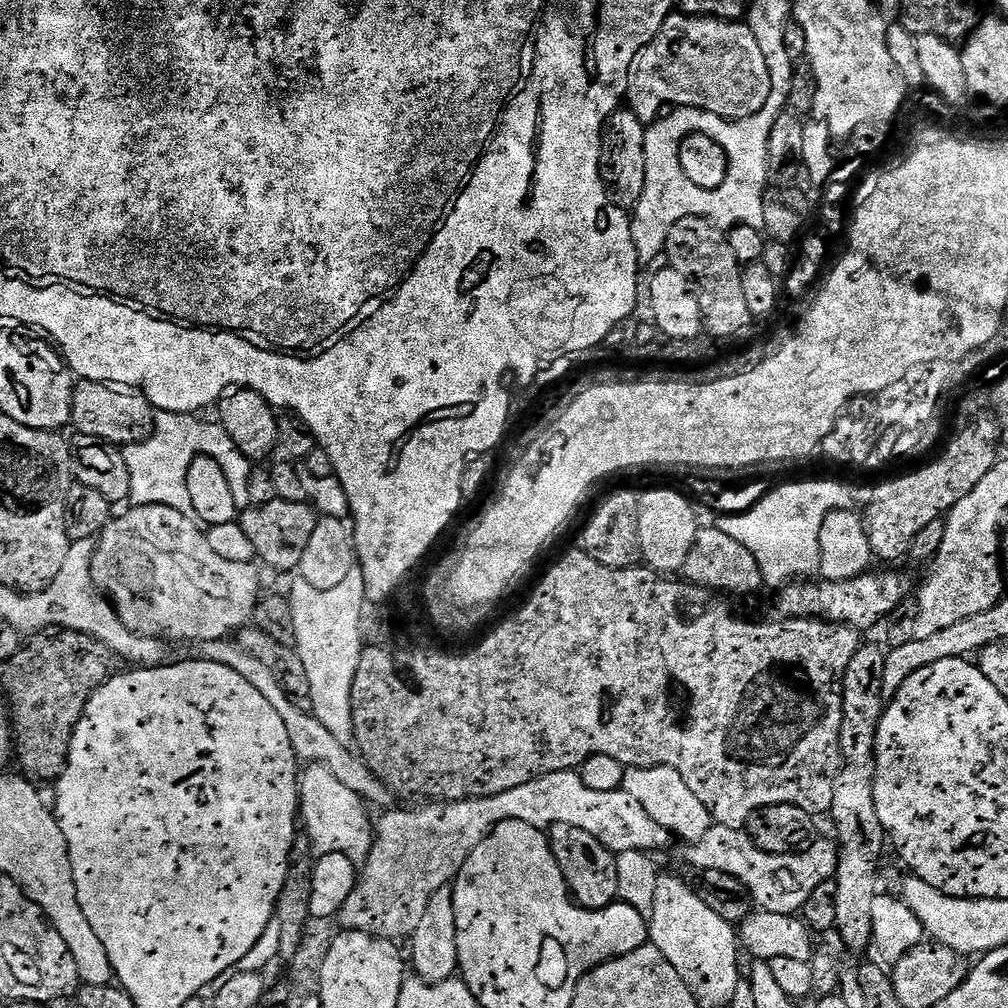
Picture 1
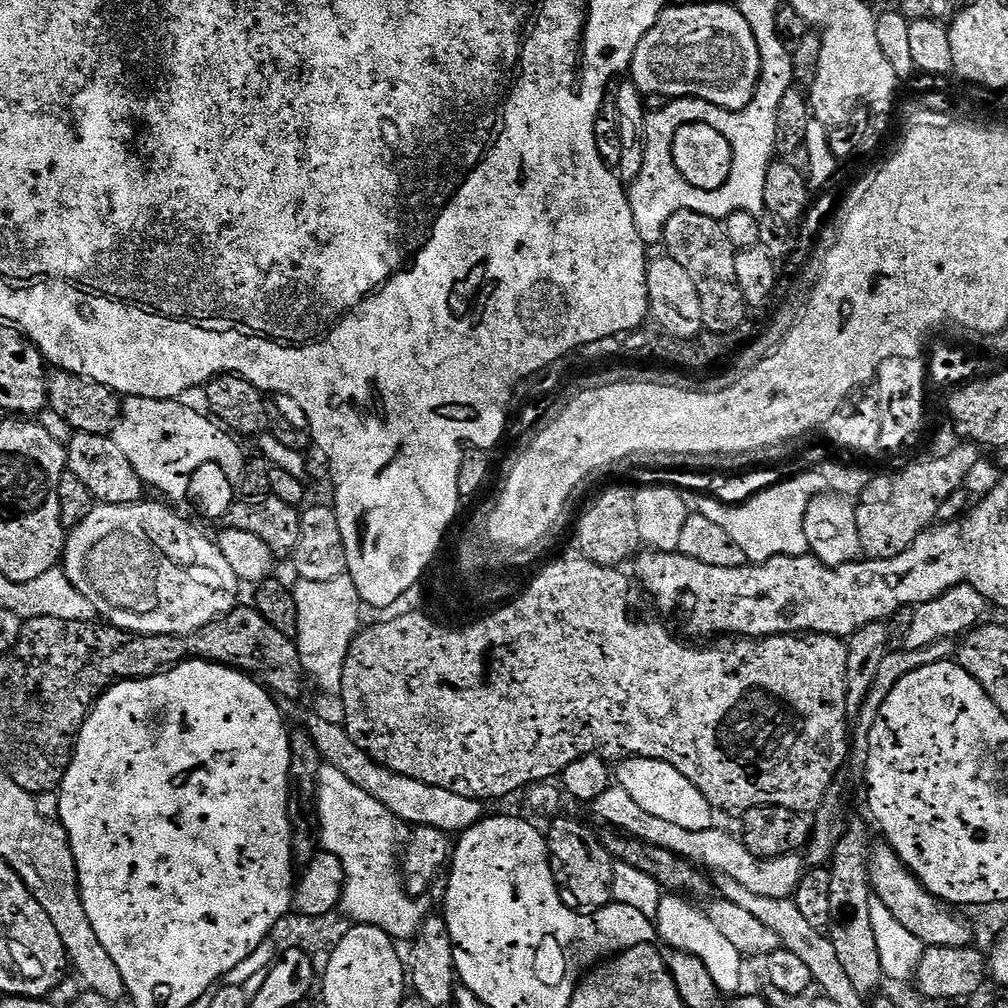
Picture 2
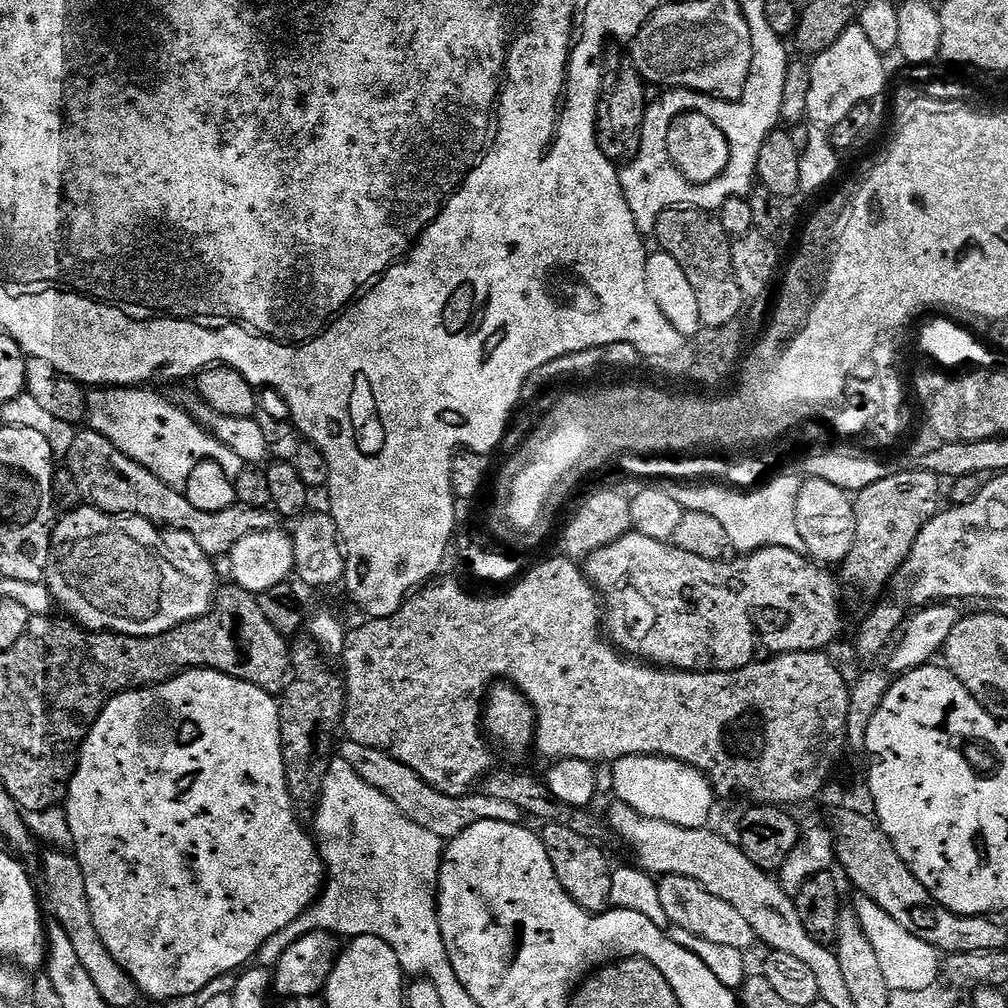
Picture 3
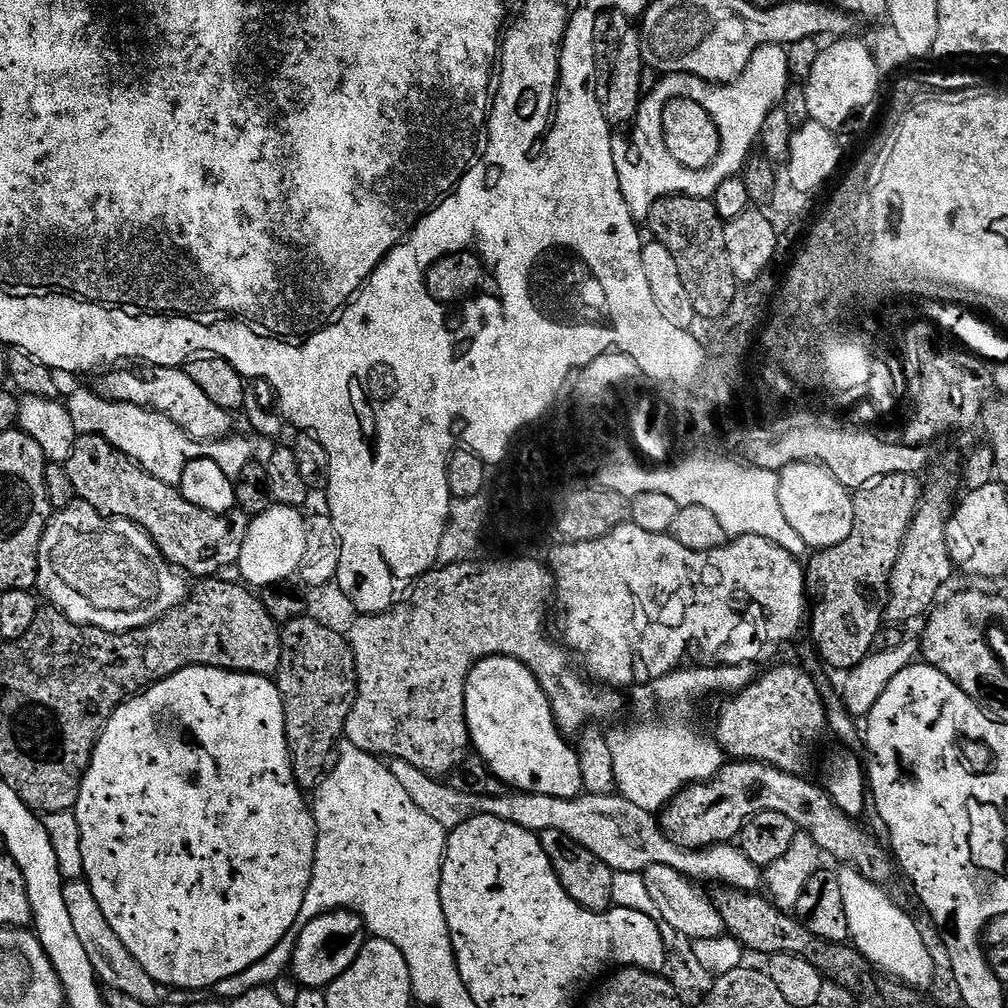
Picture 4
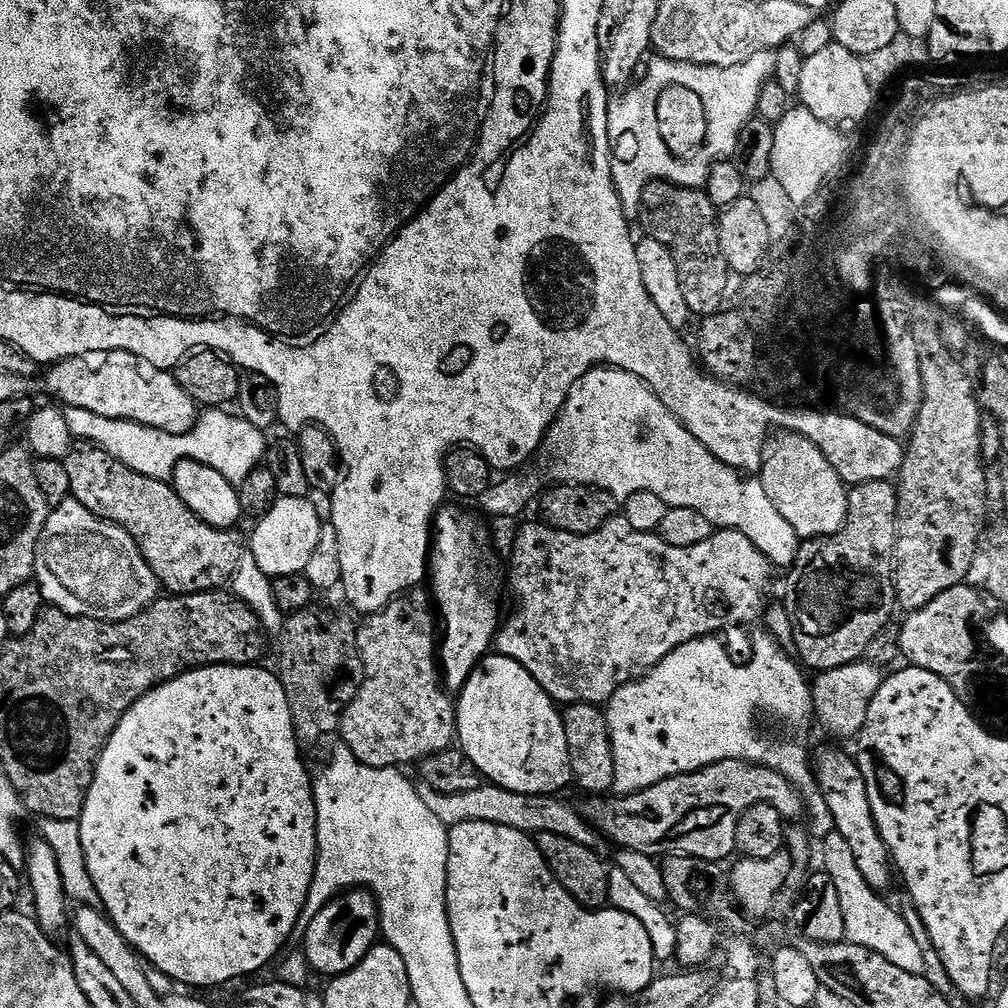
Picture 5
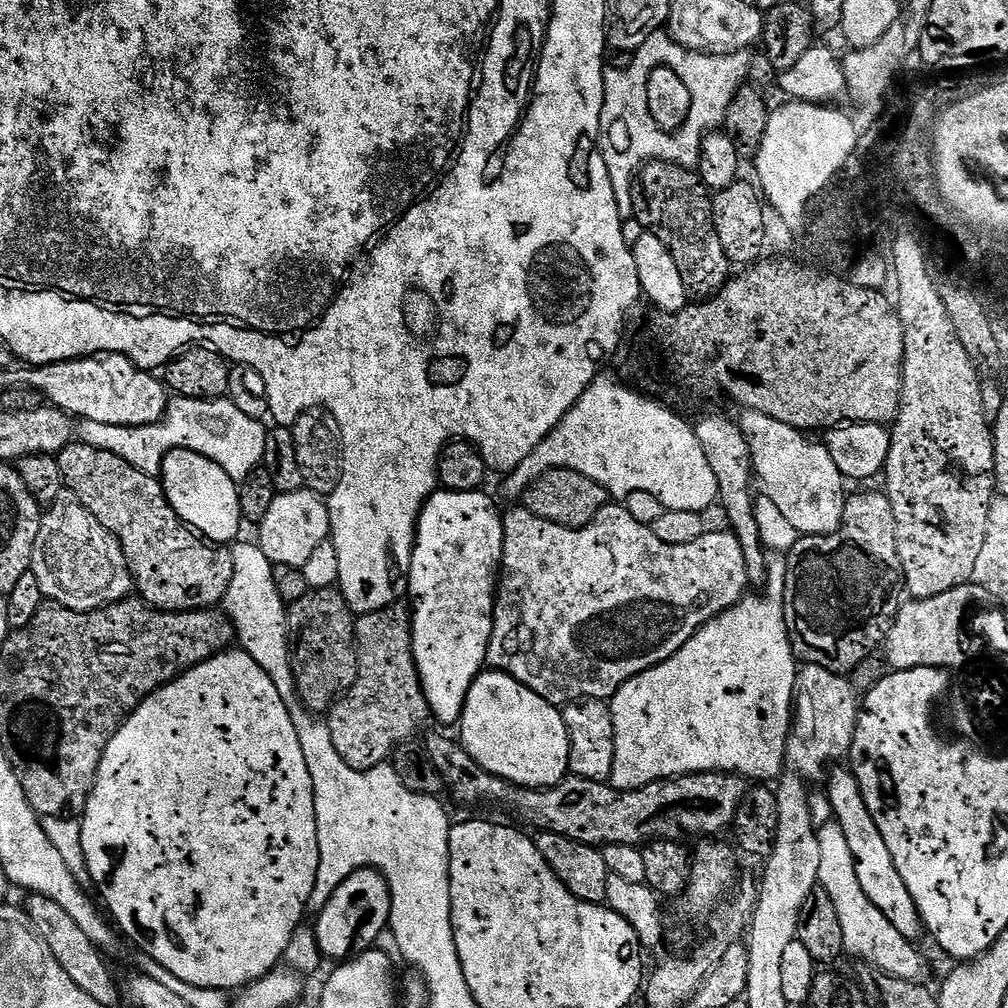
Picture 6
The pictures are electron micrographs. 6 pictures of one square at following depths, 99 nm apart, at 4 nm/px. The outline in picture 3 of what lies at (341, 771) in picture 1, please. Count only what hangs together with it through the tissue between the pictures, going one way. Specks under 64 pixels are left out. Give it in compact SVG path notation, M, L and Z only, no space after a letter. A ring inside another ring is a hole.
M349 739L343 741L343 743L341 748L340 745L338 748L341 759L350 762L350 766L354 767L355 772L358 773L366 783L370 783L371 786L380 789L382 793L388 795L397 804L406 818L410 818L418 826L430 830L430 834L438 834L438 838L442 841L447 842L454 839L458 834L462 834L462 830L474 826L474 822L497 820L498 822L518 824L525 819L524 812L518 810L518 806L514 806L514 802L502 802L498 798L490 798L483 794L469 794L466 796L442 794L438 790L434 790L434 786L430 786L426 783L410 766L398 762L390 754L386 754L382 750L374 750L370 746L362 746L360 743L354 743L353 740Z

